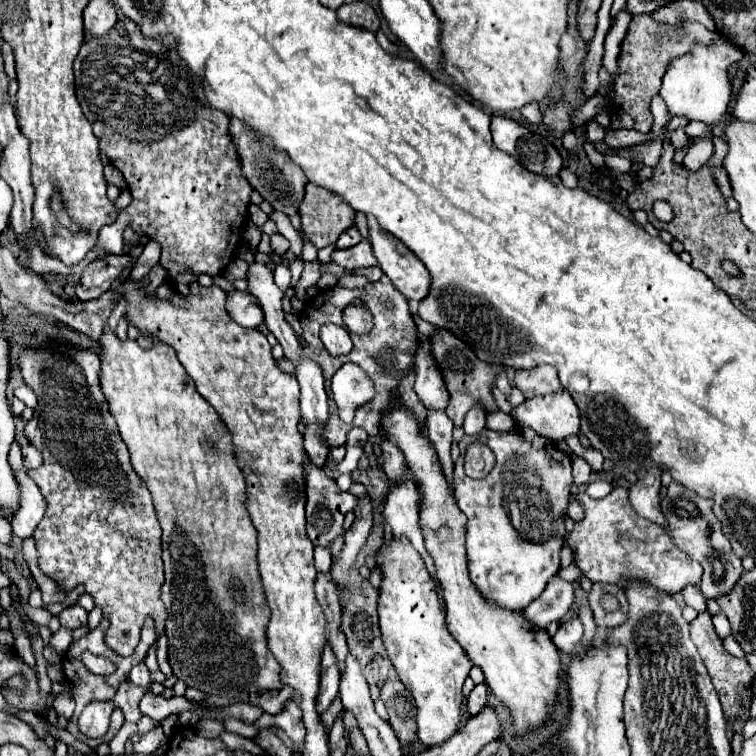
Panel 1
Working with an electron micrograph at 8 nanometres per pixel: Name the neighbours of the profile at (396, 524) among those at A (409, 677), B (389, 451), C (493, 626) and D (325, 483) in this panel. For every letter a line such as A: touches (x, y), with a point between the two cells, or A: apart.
A: touches (417, 553)
B: touches (400, 480)
C: touches (419, 524)
D: apart

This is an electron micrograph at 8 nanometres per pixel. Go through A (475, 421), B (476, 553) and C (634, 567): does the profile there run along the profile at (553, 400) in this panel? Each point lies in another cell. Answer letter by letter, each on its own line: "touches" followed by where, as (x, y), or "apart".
A: apart
B: touches (537, 433)
C: apart

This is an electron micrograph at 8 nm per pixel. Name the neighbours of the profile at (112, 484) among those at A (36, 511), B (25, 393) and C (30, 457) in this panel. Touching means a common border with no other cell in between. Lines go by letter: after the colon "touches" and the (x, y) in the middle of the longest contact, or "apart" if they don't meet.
A: touches (43, 499)
B: touches (33, 393)
C: touches (40, 452)

